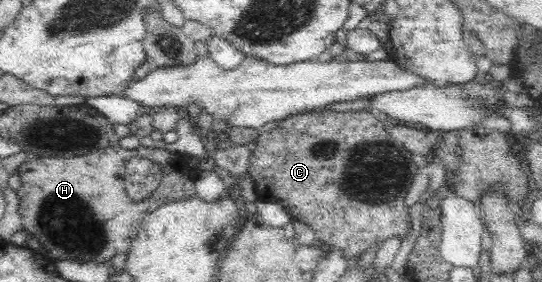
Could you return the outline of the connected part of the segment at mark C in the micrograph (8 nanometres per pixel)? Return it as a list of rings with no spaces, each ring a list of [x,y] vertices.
[[[317,110],[311,113],[286,117],[274,129],[268,132],[261,130],[261,134],[256,140],[256,146],[256,150],[250,154],[248,170],[254,180],[256,198],[261,202],[280,203],[290,212],[293,219],[307,224],[314,230],[316,242],[322,243],[325,247],[341,249],[341,253],[347,260],[357,258],[371,246],[379,245],[388,238],[402,242],[412,230],[411,213],[409,213],[409,207],[405,205],[405,197],[409,192],[413,177],[419,172],[419,169],[413,161],[412,154],[391,136],[391,133],[383,127],[383,123],[371,111],[337,112],[333,110]]]

